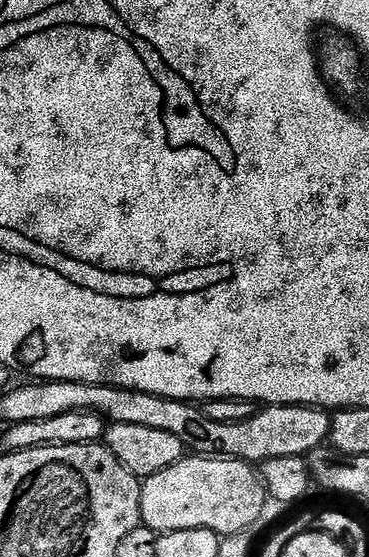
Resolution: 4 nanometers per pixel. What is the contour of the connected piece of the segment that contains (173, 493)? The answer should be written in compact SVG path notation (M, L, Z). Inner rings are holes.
M184 456L180 462L157 472L141 482L142 525L153 528L158 534L181 532L189 528L205 528L226 536L250 531L262 516L262 509L269 499L263 479L256 467L237 458L216 458L214 456Z

